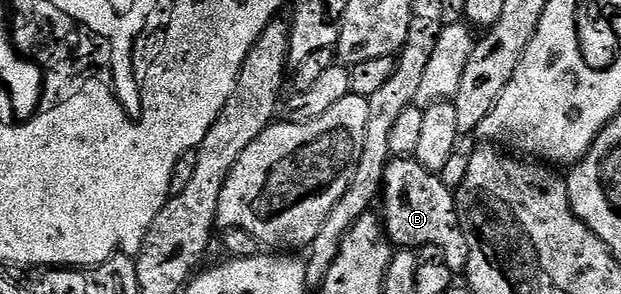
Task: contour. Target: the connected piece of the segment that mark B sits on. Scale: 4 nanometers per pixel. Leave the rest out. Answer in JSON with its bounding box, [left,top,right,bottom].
[382,158,468,274]

